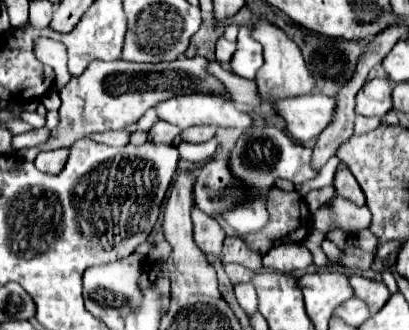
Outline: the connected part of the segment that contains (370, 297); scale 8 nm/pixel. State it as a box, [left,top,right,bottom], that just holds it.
[349,274,391,314]

